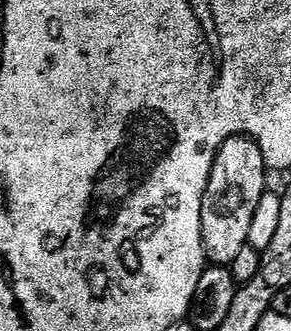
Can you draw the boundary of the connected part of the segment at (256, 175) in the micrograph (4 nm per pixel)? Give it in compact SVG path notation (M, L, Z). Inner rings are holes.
M247 135L230 137L216 155L206 193L202 197L202 241L207 262L212 265L231 265L242 248L248 246L250 221L258 209L258 201L266 193L264 182L270 172L264 166L262 149Z

